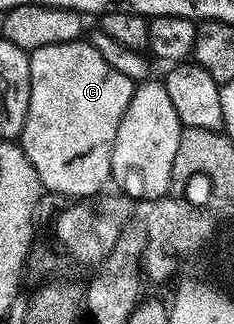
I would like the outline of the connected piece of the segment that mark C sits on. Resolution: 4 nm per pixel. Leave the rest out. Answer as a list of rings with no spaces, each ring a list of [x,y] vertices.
[[[79,39],[77,41],[69,41],[68,43],[52,43],[52,47],[40,47],[30,53],[30,98],[28,99],[28,115],[24,119],[24,127],[20,144],[24,152],[28,155],[28,159],[32,163],[32,167],[36,167],[36,175],[40,179],[43,190],[54,193],[63,193],[67,199],[91,198],[95,194],[101,194],[111,180],[110,164],[112,163],[112,147],[116,143],[116,131],[120,127],[120,119],[124,119],[124,111],[128,111],[128,99],[132,99],[136,82],[128,79],[128,75],[120,75],[120,71],[116,71],[116,67],[111,67],[104,59],[104,55],[100,55],[100,51],[96,51],[96,47],[90,45],[89,40]]]

